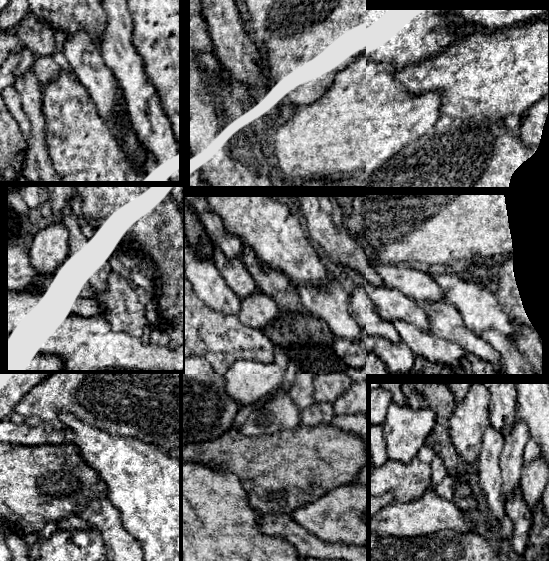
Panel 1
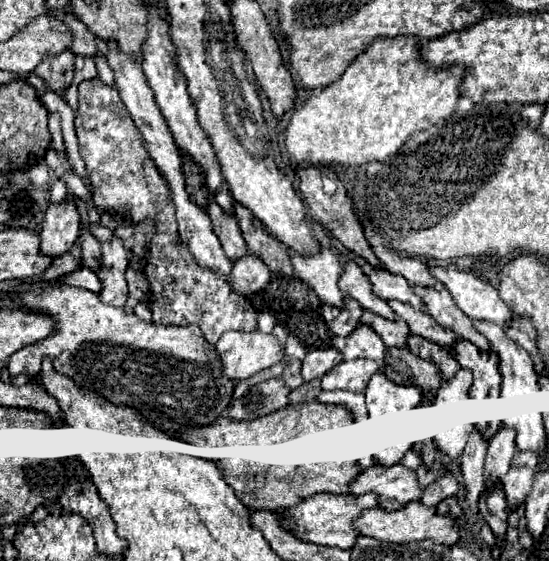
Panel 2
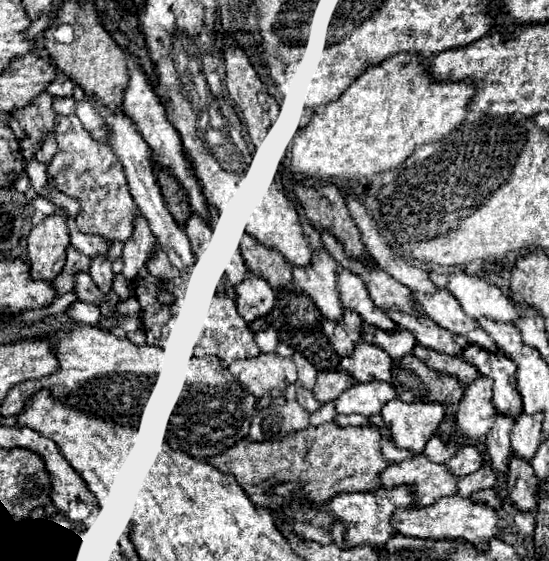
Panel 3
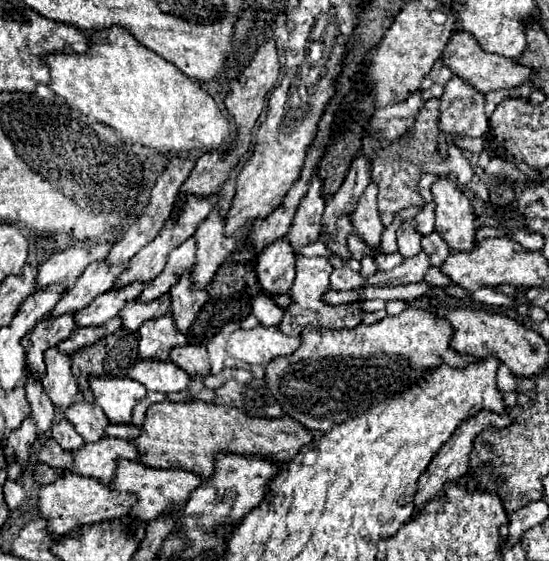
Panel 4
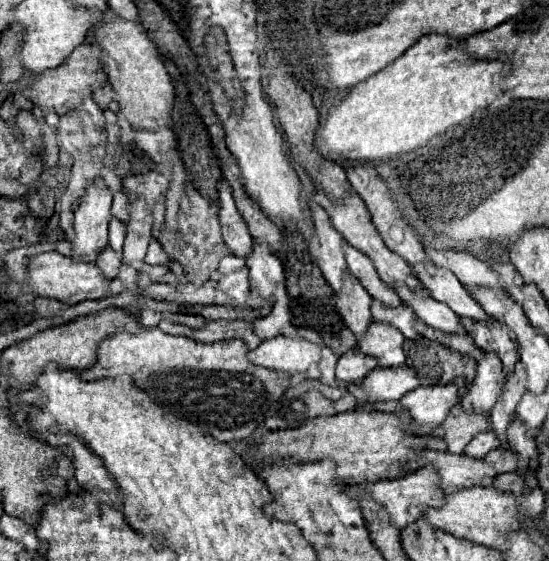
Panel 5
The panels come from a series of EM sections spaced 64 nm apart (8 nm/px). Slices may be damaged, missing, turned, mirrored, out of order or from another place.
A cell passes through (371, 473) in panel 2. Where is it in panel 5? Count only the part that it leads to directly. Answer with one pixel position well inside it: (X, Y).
(459, 473)

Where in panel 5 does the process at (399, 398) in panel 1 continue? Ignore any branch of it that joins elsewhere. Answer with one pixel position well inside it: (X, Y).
(385, 343)

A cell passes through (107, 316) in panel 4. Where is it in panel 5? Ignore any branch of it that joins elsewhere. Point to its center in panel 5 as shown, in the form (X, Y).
(438, 314)

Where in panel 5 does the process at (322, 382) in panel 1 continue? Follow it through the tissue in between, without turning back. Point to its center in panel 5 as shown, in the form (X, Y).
(351, 368)

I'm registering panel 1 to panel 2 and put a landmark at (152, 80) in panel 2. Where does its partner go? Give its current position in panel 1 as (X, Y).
(124, 88)

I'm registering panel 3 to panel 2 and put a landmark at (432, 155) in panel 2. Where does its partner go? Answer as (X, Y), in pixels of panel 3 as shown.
(435, 167)

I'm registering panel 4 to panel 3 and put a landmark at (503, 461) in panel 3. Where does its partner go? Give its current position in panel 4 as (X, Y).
(38, 438)

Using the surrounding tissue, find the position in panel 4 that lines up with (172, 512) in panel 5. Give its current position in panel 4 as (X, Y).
(373, 499)

